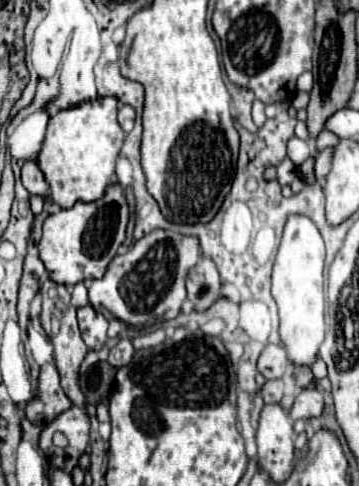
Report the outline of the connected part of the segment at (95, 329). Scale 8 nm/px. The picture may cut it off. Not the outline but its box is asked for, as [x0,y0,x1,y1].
[77,304,107,350]

